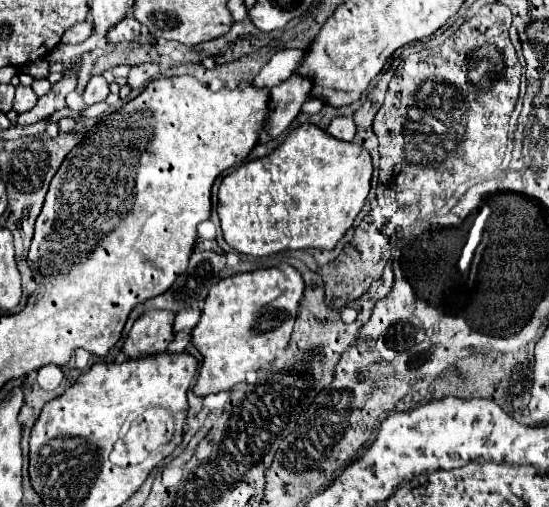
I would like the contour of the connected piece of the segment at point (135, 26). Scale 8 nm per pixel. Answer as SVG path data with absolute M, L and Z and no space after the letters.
M125 17L121 23L117 23L109 33L107 39L109 43L123 43L123 41L133 41L141 33L141 23L133 17Z

